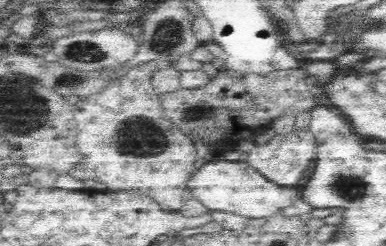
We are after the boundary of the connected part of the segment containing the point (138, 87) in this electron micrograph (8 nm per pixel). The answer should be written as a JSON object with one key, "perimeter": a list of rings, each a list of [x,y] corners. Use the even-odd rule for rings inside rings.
{"perimeter":[[[152,61],[132,68],[126,77],[114,81],[108,85],[102,93],[90,95],[77,101],[76,111],[74,111],[74,121],[78,128],[78,153],[81,154],[82,161],[74,167],[70,167],[67,175],[72,175],[74,179],[86,181],[94,179],[98,183],[104,183],[108,191],[138,191],[140,195],[146,195],[154,199],[157,205],[166,212],[179,212],[184,205],[184,195],[188,193],[188,181],[196,173],[194,153],[194,143],[190,136],[182,130],[164,113],[160,98],[154,91],[150,77],[154,69],[166,68],[166,61]]]}

